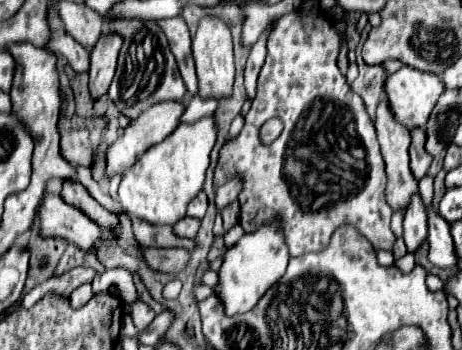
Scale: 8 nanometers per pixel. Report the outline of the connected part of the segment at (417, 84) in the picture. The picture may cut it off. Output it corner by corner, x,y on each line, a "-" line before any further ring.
403,65
399,71
395,71
393,75
387,75
385,77
385,83
383,83
383,91
385,91
385,97
387,97
387,103
391,107
391,113
395,115
395,121
405,125
407,129
415,129
415,127
425,127
439,95
443,93
443,81
437,77
437,75
431,75
431,73
421,73
421,71
415,71
407,65

